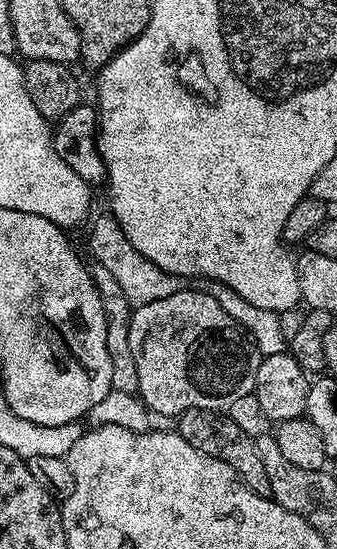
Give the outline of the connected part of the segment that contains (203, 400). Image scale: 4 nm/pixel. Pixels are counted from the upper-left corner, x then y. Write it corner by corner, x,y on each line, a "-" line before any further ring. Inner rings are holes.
188,288
177,290
171,296
163,296
163,300
151,300
151,304
136,307
129,315
129,347
131,348
131,356
135,356
135,372
139,372
137,394
154,415
173,414
172,416
179,416
183,412
195,408
216,410
218,412
228,411
229,406
235,404
235,400
239,400
239,396
247,396
253,392
255,372
259,372
259,364
262,360
262,355
259,353
253,339
246,334
243,327
235,319
227,316
227,312
223,312
223,304
219,304
219,300
215,300
212,293
205,291
204,294
201,290
188,290

